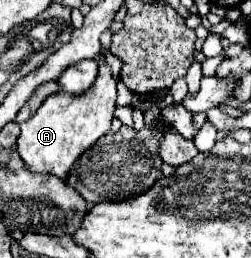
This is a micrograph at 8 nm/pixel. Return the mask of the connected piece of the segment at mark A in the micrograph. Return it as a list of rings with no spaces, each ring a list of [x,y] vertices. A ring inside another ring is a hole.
[[[99,55],[97,63],[99,63],[97,79],[85,93],[81,95],[71,95],[65,91],[53,93],[43,101],[43,105],[29,119],[29,123],[21,125],[17,151],[29,171],[49,173],[59,179],[65,179],[77,155],[89,149],[99,137],[103,137],[111,129],[111,119],[117,99],[117,77],[111,75],[111,69],[105,63],[103,55]]]

